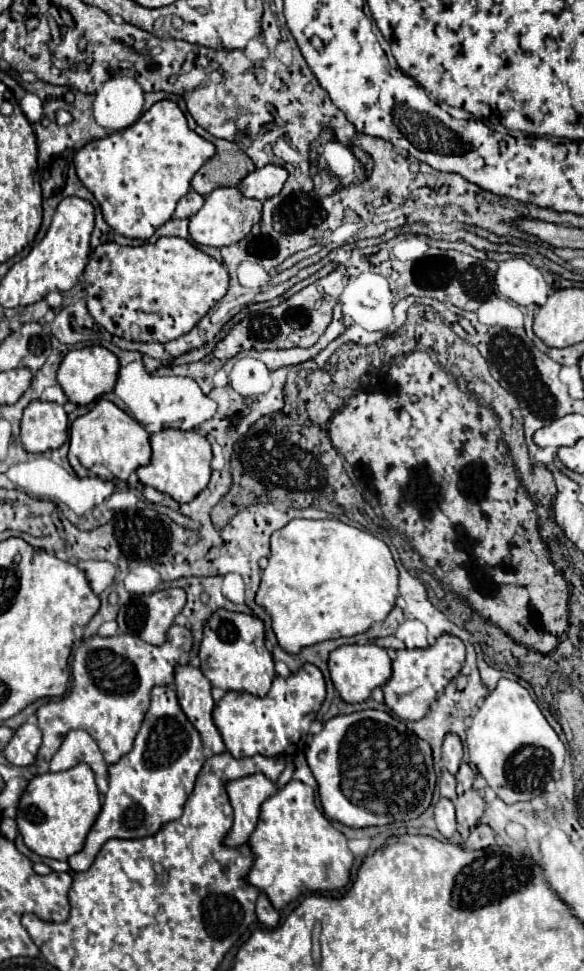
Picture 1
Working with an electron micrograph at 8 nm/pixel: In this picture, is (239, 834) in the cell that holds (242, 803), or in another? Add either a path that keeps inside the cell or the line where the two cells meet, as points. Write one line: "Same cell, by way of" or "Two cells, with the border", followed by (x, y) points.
Same cell, by way of (239, 818)

